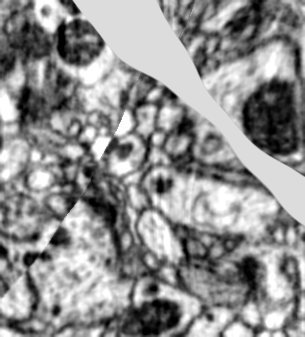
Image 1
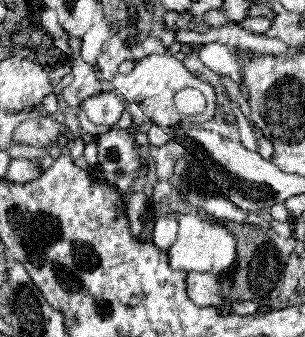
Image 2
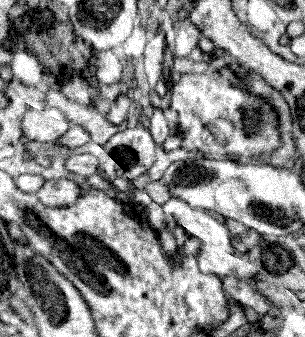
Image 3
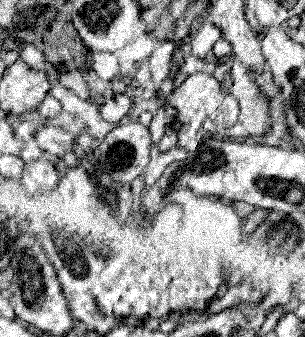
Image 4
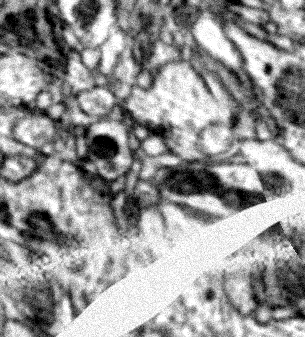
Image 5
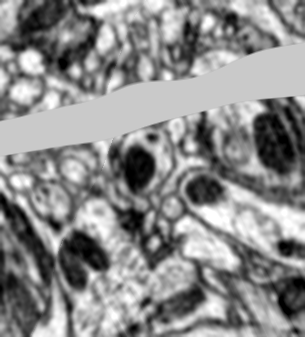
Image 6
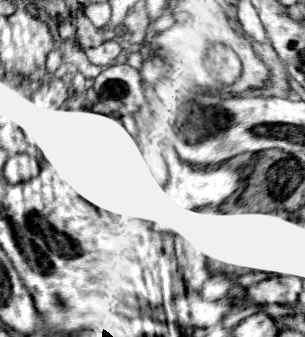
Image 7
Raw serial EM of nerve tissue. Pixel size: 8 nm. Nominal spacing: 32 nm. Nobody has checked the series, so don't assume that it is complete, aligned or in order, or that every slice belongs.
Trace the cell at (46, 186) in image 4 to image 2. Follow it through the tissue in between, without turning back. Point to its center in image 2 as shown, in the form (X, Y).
(21, 171)

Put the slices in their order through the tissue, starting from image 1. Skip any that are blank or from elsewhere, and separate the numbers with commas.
1, 6, 3, 4, 7, 5, 2

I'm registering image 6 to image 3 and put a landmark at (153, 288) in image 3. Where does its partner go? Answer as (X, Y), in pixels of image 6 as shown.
(132, 277)

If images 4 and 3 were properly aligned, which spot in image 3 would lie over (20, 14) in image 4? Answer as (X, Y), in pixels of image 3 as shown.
(11, 21)

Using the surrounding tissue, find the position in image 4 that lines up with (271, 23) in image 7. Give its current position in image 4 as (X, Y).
(274, 50)

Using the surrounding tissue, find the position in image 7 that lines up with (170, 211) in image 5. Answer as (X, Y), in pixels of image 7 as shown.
(177, 166)

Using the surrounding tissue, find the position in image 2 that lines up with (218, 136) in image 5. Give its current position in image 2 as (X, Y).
(192, 97)

